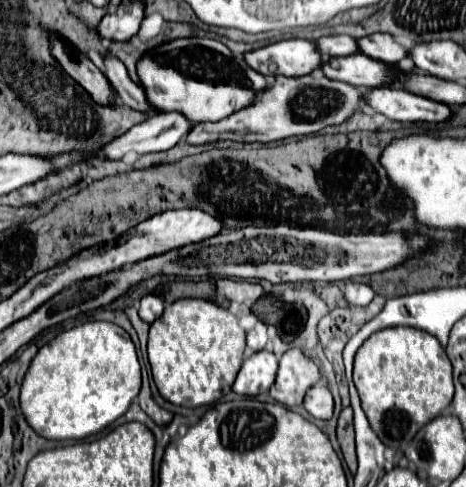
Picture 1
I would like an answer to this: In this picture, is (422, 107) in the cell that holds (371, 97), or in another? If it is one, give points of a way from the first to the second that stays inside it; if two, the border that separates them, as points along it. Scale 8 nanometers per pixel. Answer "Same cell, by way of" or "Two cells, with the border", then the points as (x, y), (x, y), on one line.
Same cell, by way of (419, 101)

